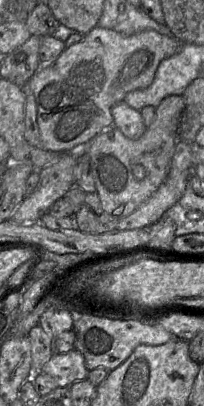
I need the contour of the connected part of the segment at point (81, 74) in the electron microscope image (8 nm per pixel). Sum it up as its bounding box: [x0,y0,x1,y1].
[29,25,182,152]

